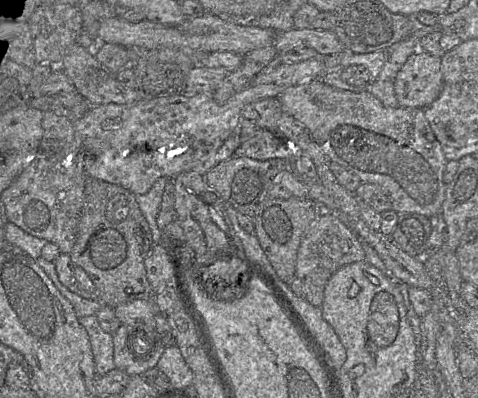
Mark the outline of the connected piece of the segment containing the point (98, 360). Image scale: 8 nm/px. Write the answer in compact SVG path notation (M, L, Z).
M96 315L79 318L79 323L88 334L97 374L115 369L113 334L100 327Z

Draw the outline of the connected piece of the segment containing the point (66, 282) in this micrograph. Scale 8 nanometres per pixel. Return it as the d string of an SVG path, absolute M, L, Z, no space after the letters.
M60 253L54 264L61 283L71 292L86 299L98 300L97 289L90 277L81 267L73 263L70 255Z

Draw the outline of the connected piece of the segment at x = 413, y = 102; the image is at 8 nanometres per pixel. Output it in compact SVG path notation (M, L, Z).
M420 50L412 54L398 72L394 88L399 106L425 109L443 88L441 58Z

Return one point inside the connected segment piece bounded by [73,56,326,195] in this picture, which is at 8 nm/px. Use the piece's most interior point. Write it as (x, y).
(132, 145)

